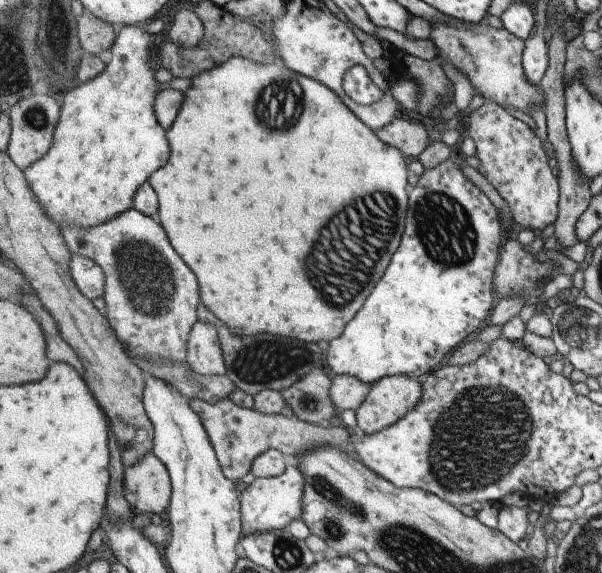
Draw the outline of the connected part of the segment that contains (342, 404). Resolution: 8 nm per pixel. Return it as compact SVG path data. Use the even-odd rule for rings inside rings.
M332 376L333 387L330 390L330 399L337 407L337 419L343 411L359 410L370 393L371 384L362 383L352 376Z

